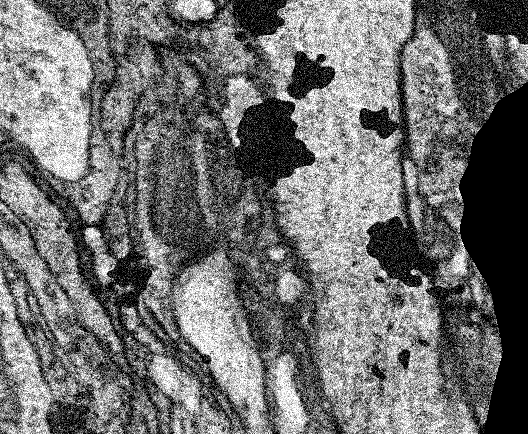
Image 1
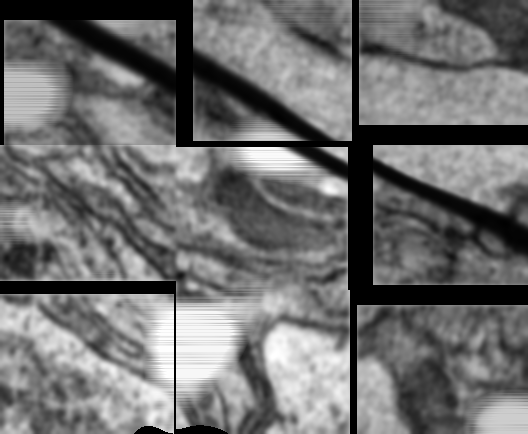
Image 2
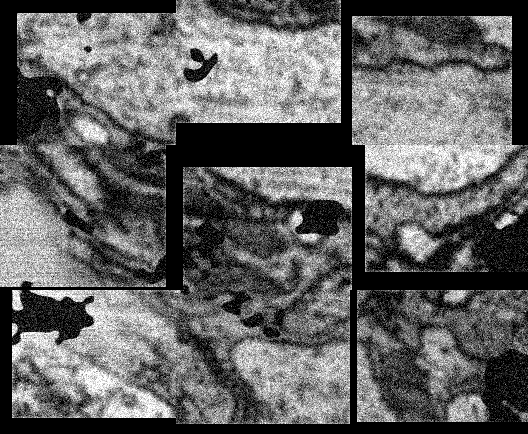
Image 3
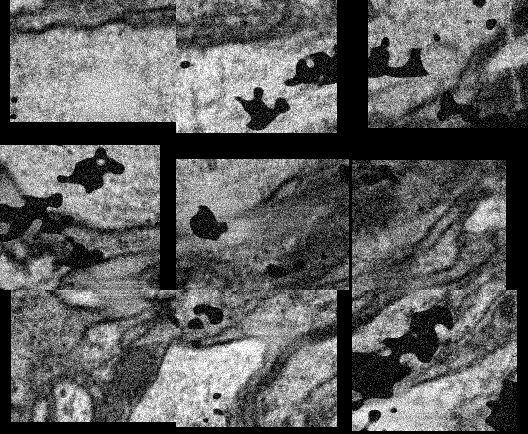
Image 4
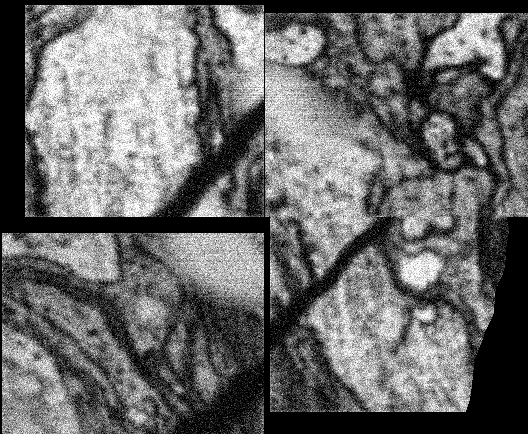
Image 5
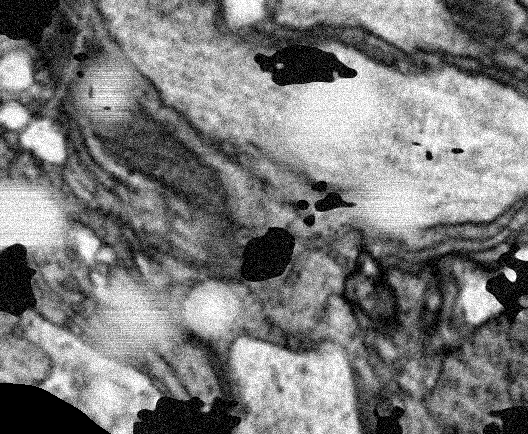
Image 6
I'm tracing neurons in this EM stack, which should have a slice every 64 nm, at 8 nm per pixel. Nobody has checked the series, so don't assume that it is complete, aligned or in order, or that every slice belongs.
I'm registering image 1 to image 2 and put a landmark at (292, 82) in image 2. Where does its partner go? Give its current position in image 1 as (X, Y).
(364, 213)

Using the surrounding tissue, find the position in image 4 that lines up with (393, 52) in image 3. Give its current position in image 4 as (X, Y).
(127, 12)

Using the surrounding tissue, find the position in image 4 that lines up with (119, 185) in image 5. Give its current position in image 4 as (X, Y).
(180, 163)

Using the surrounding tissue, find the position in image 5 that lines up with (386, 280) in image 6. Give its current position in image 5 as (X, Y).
(463, 128)

